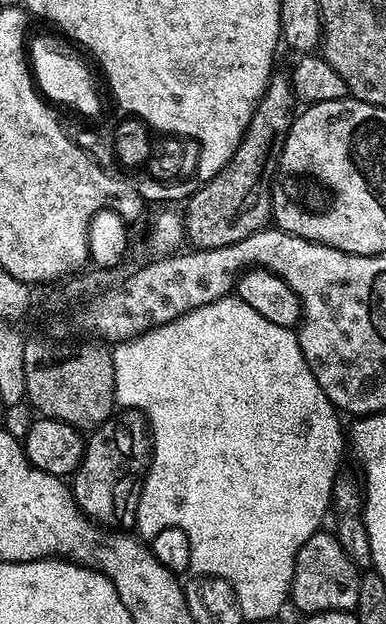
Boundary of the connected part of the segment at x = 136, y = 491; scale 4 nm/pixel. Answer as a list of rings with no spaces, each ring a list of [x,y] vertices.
[[[124,412],[124,415],[113,417],[97,426],[87,435],[84,444],[84,455],[80,467],[71,475],[72,495],[83,514],[101,528],[112,532],[128,532],[136,525],[136,509],[140,499],[140,490],[144,486],[144,476],[148,473],[150,461],[150,434],[146,429],[146,420],[138,412]]]

